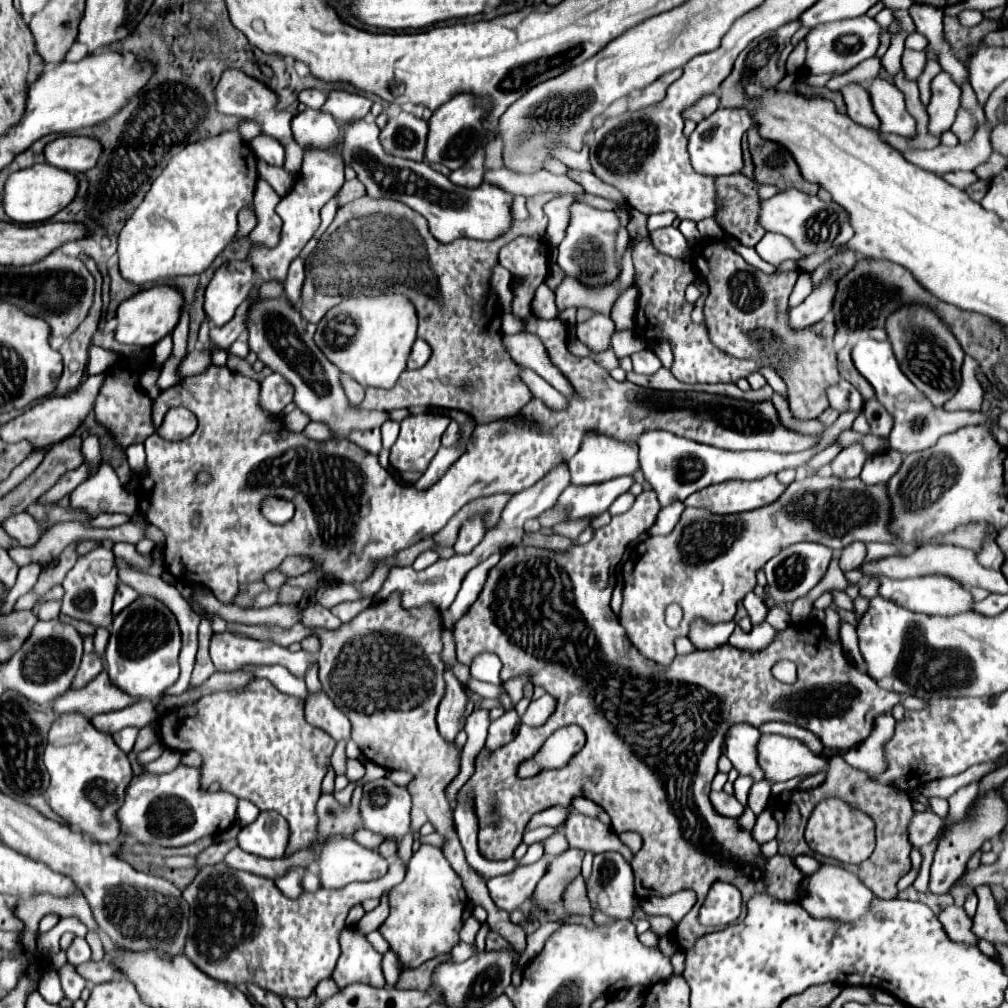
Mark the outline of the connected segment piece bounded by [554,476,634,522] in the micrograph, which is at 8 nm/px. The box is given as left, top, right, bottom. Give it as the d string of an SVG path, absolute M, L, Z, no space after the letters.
M622 476L610 482L592 484L592 486L572 486L570 484L558 498L558 504L554 506L554 510L566 512L568 522L594 518L606 512L620 494L628 492L632 484L634 484L632 476Z

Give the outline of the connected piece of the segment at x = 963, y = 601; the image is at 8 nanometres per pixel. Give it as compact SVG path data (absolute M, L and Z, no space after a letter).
M928 574L928 576L916 576L916 578L902 578L894 580L888 576L874 576L880 582L878 594L886 600L892 600L908 610L914 612L924 612L924 614L942 614L942 616L952 616L958 612L972 610L972 594L958 584L956 580L942 576L942 574Z

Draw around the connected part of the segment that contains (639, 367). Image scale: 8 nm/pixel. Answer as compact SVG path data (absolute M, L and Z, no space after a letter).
M640 350L638 354L632 354L630 356L632 358L632 364L634 364L634 372L636 374L646 374L646 376L650 376L650 374L654 374L662 364L660 364L660 360L656 358L656 354L652 352L652 350Z

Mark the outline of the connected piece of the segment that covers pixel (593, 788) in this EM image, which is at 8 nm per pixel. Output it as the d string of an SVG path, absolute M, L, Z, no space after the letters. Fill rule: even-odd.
M644 490L636 496L628 512L612 516L610 524L594 530L590 542L576 544L570 552L514 546L506 550L502 560L488 572L478 600L454 626L458 662L470 664L476 654L494 652L502 660L502 682L528 676L534 686L544 688L556 700L556 710L546 726L530 728L520 724L510 744L492 754L482 750L476 758L476 772L460 790L458 802L470 794L474 796L480 820L478 846L480 854L488 860L506 860L514 854L532 814L556 804L568 806L574 796L584 794L608 812L616 834L630 830L642 836L644 844L632 858L634 884L640 898L650 892L668 896L680 890L694 890L696 896L706 896L712 882L722 880L734 884L746 902L756 894L770 894L784 902L800 902L804 896L800 888L804 874L794 864L794 858L782 854L772 858L762 856L760 844L738 824L738 818L720 816L710 804L710 784L718 772L716 762L722 754L724 738L734 724L746 722L758 728L764 722L778 720L812 730L826 748L850 750L870 736L874 720L880 714L892 712L894 706L900 704L900 694L880 688L876 680L858 672L844 656L842 648L828 640L824 628L808 622L778 632L776 640L756 654L722 644L714 650L696 650L686 656L676 656L668 668L642 658L612 612L610 596L614 590L616 564L624 548L642 532L650 530L658 512L660 504L654 492ZM780 660L792 660L798 666L796 684L782 684L774 678L772 666ZM570 724L578 724L586 732L584 748L574 754L564 768L542 770L526 780L518 778L518 764L534 758L550 734Z

